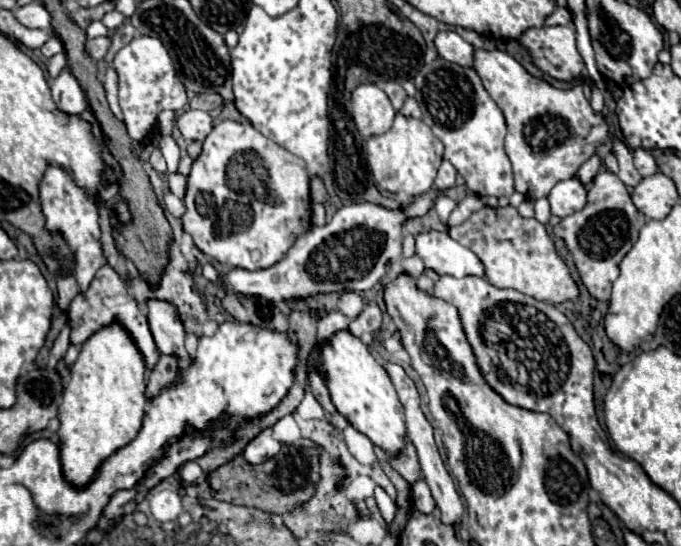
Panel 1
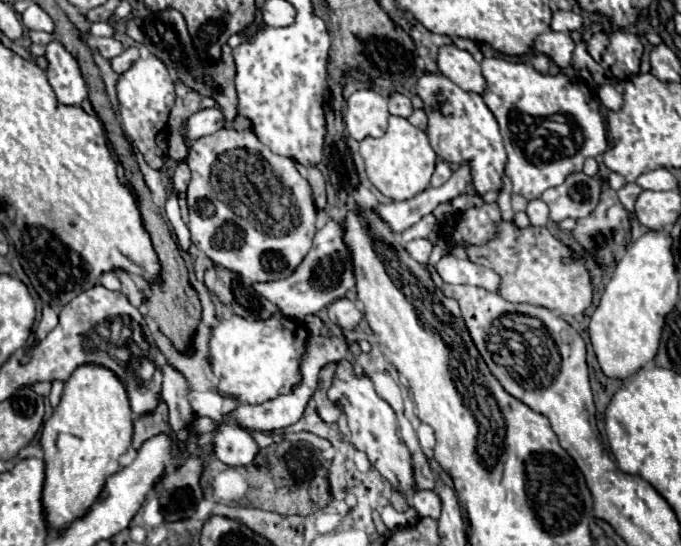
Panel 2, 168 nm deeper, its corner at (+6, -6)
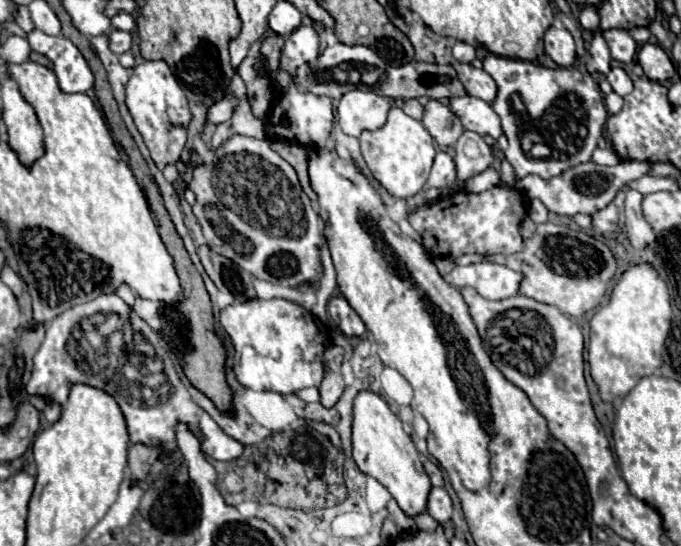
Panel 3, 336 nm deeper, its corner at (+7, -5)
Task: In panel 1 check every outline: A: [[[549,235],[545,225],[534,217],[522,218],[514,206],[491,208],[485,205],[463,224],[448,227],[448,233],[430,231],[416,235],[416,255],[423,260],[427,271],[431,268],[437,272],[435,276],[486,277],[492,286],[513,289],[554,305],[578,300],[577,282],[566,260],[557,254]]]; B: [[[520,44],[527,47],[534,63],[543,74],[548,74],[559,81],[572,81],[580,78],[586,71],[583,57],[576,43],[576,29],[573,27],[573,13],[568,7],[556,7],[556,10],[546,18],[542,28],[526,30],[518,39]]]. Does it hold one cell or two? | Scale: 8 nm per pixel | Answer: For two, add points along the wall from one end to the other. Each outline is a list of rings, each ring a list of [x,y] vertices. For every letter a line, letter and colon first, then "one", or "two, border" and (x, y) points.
A: two, border (447, 233), (462, 245), (468, 247), (478, 257), (484, 267), (485, 276)
B: two, border (545, 25), (569, 24), (572, 26)

